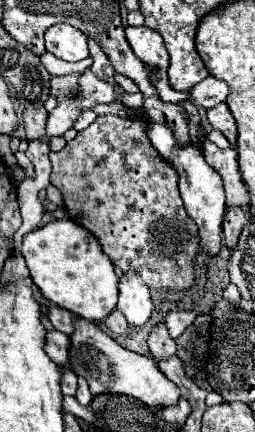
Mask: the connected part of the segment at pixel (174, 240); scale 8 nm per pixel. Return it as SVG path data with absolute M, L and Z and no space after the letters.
M100 115L62 151L50 153L50 183L62 191L70 219L96 235L114 265L136 271L150 289L188 291L200 253L196 225L184 211L176 169L148 143L146 127L144 119Z

